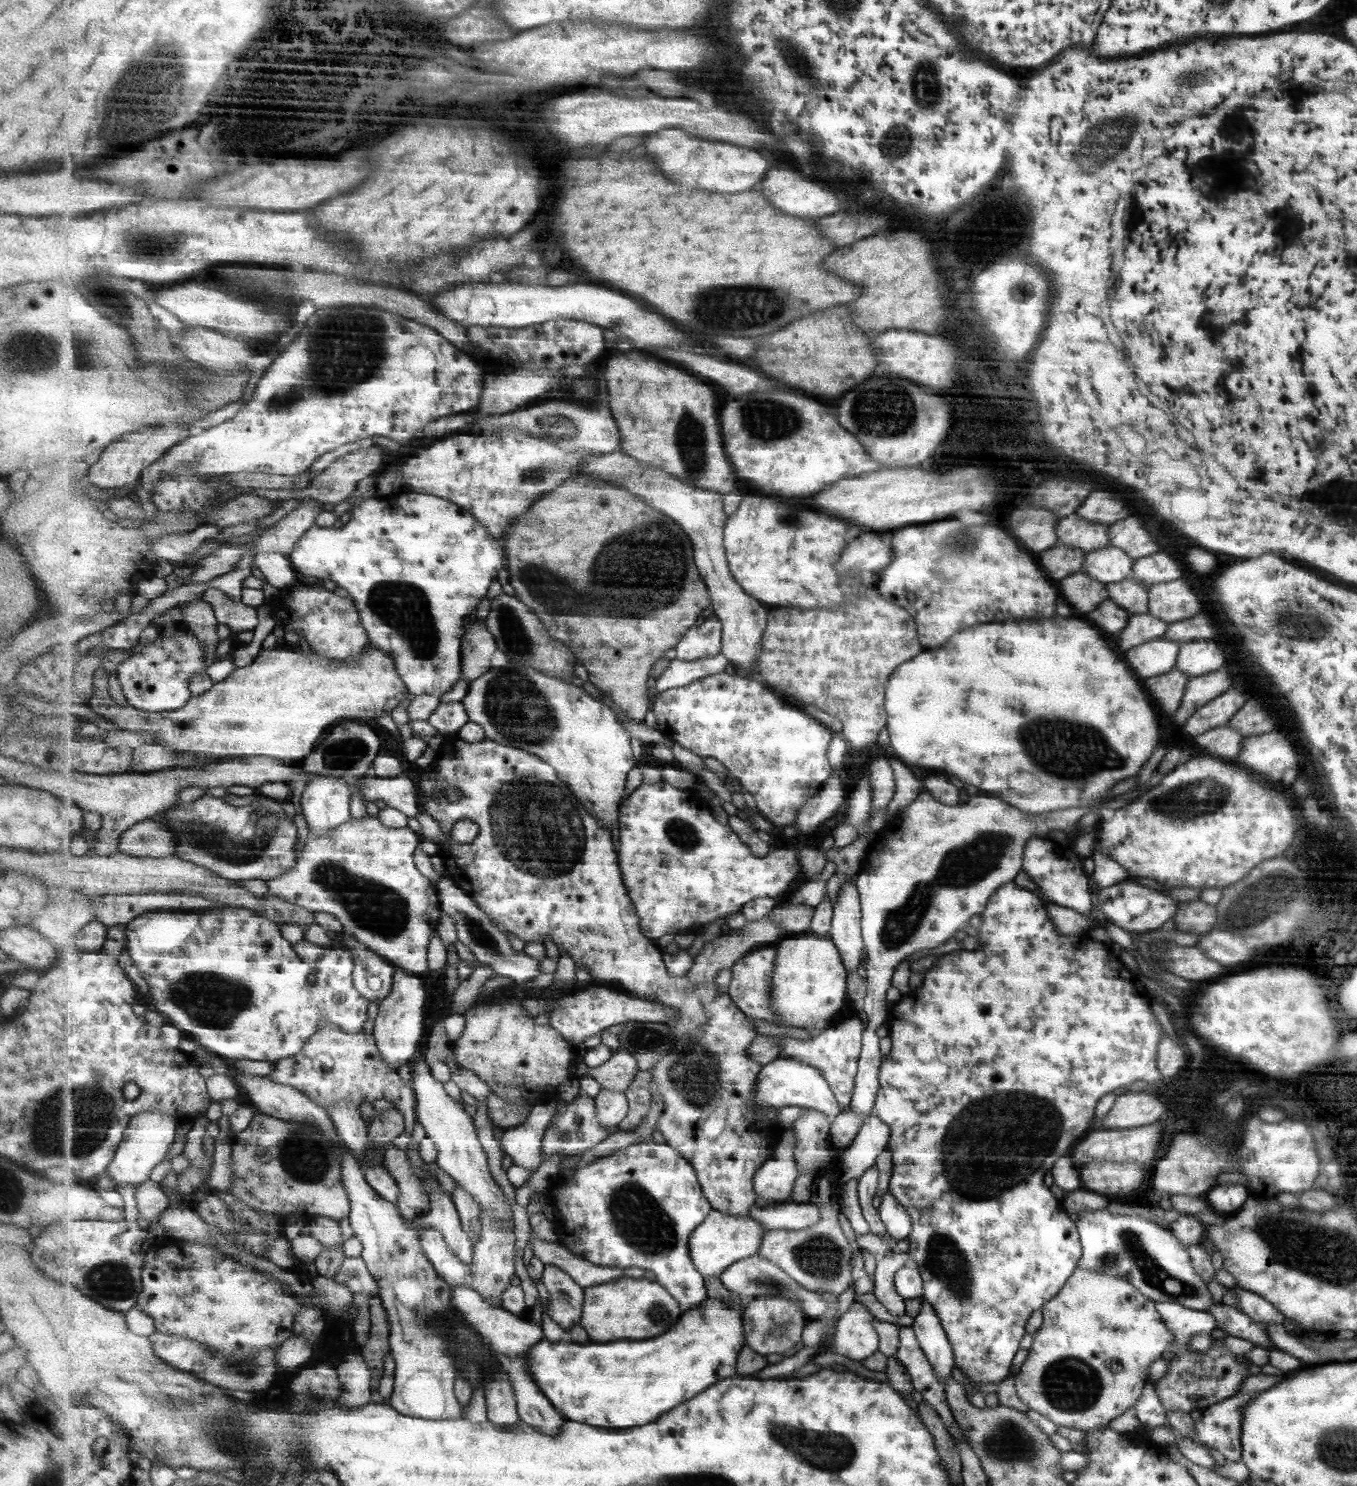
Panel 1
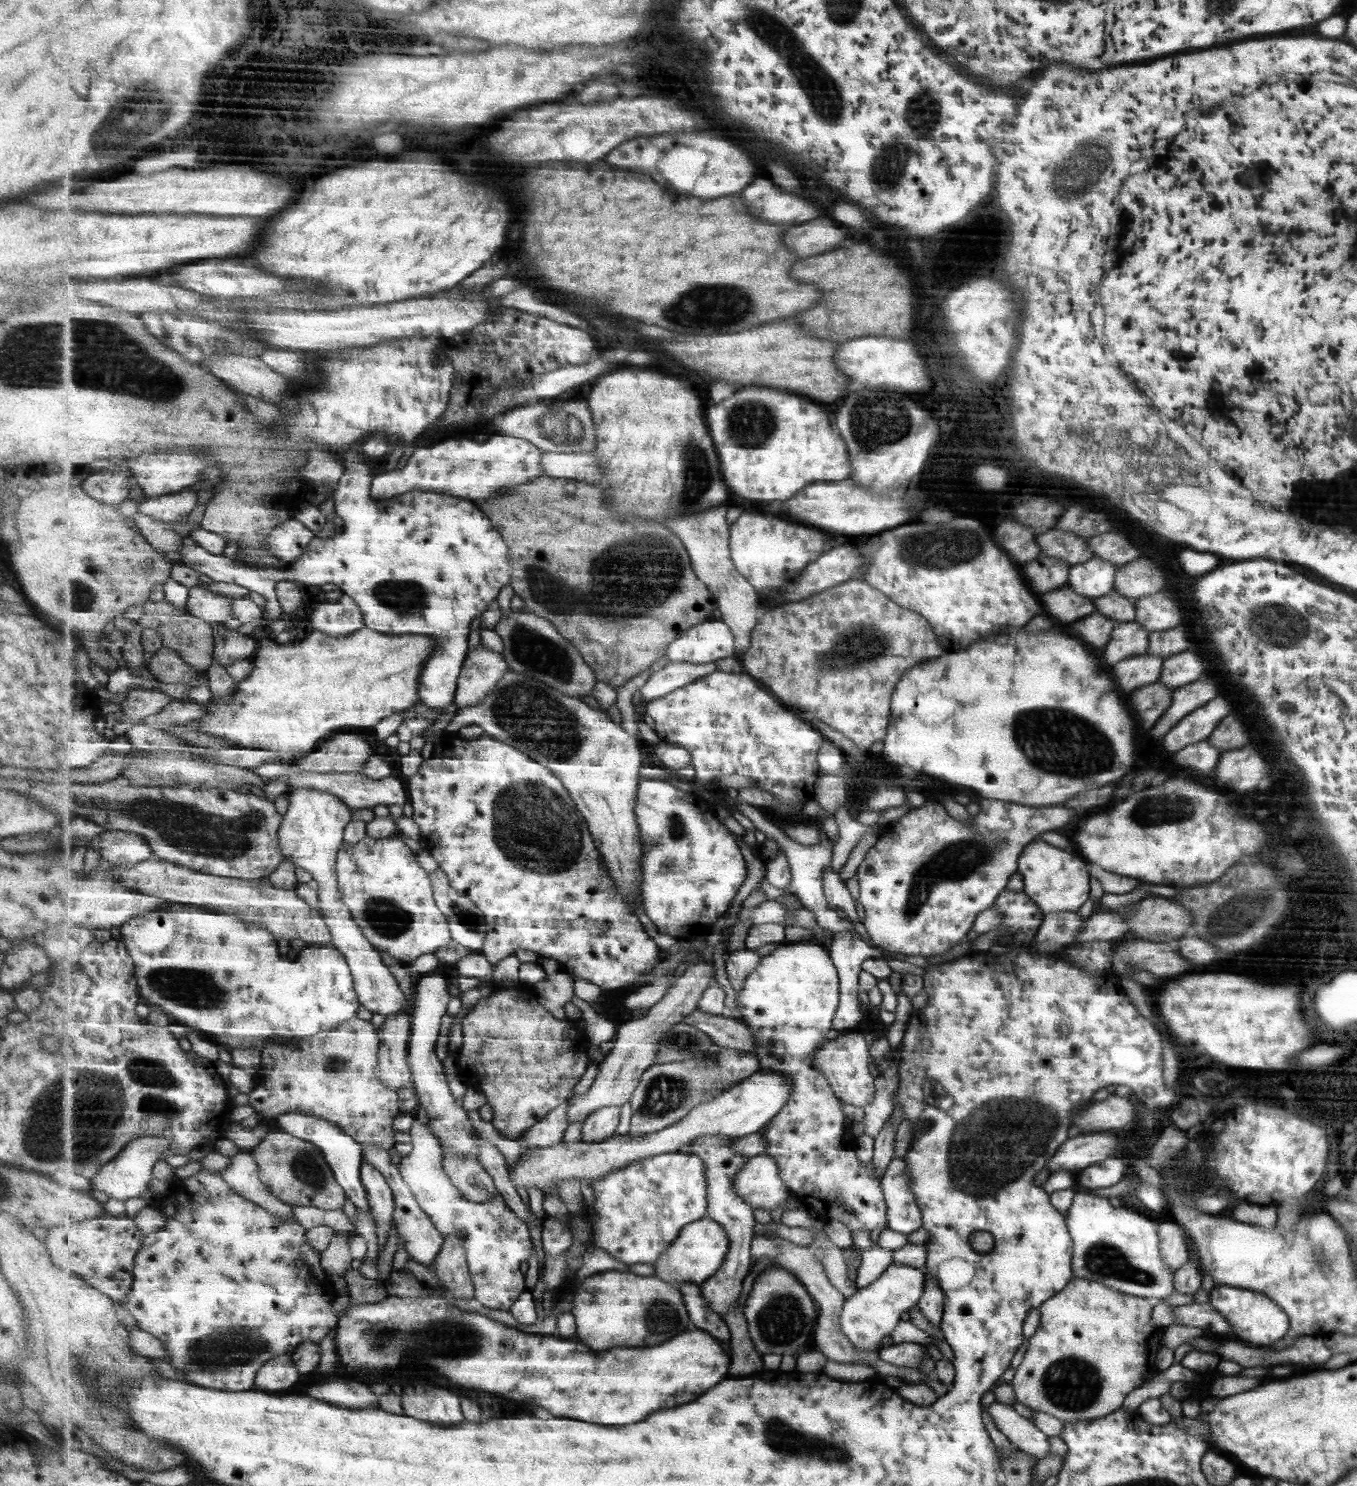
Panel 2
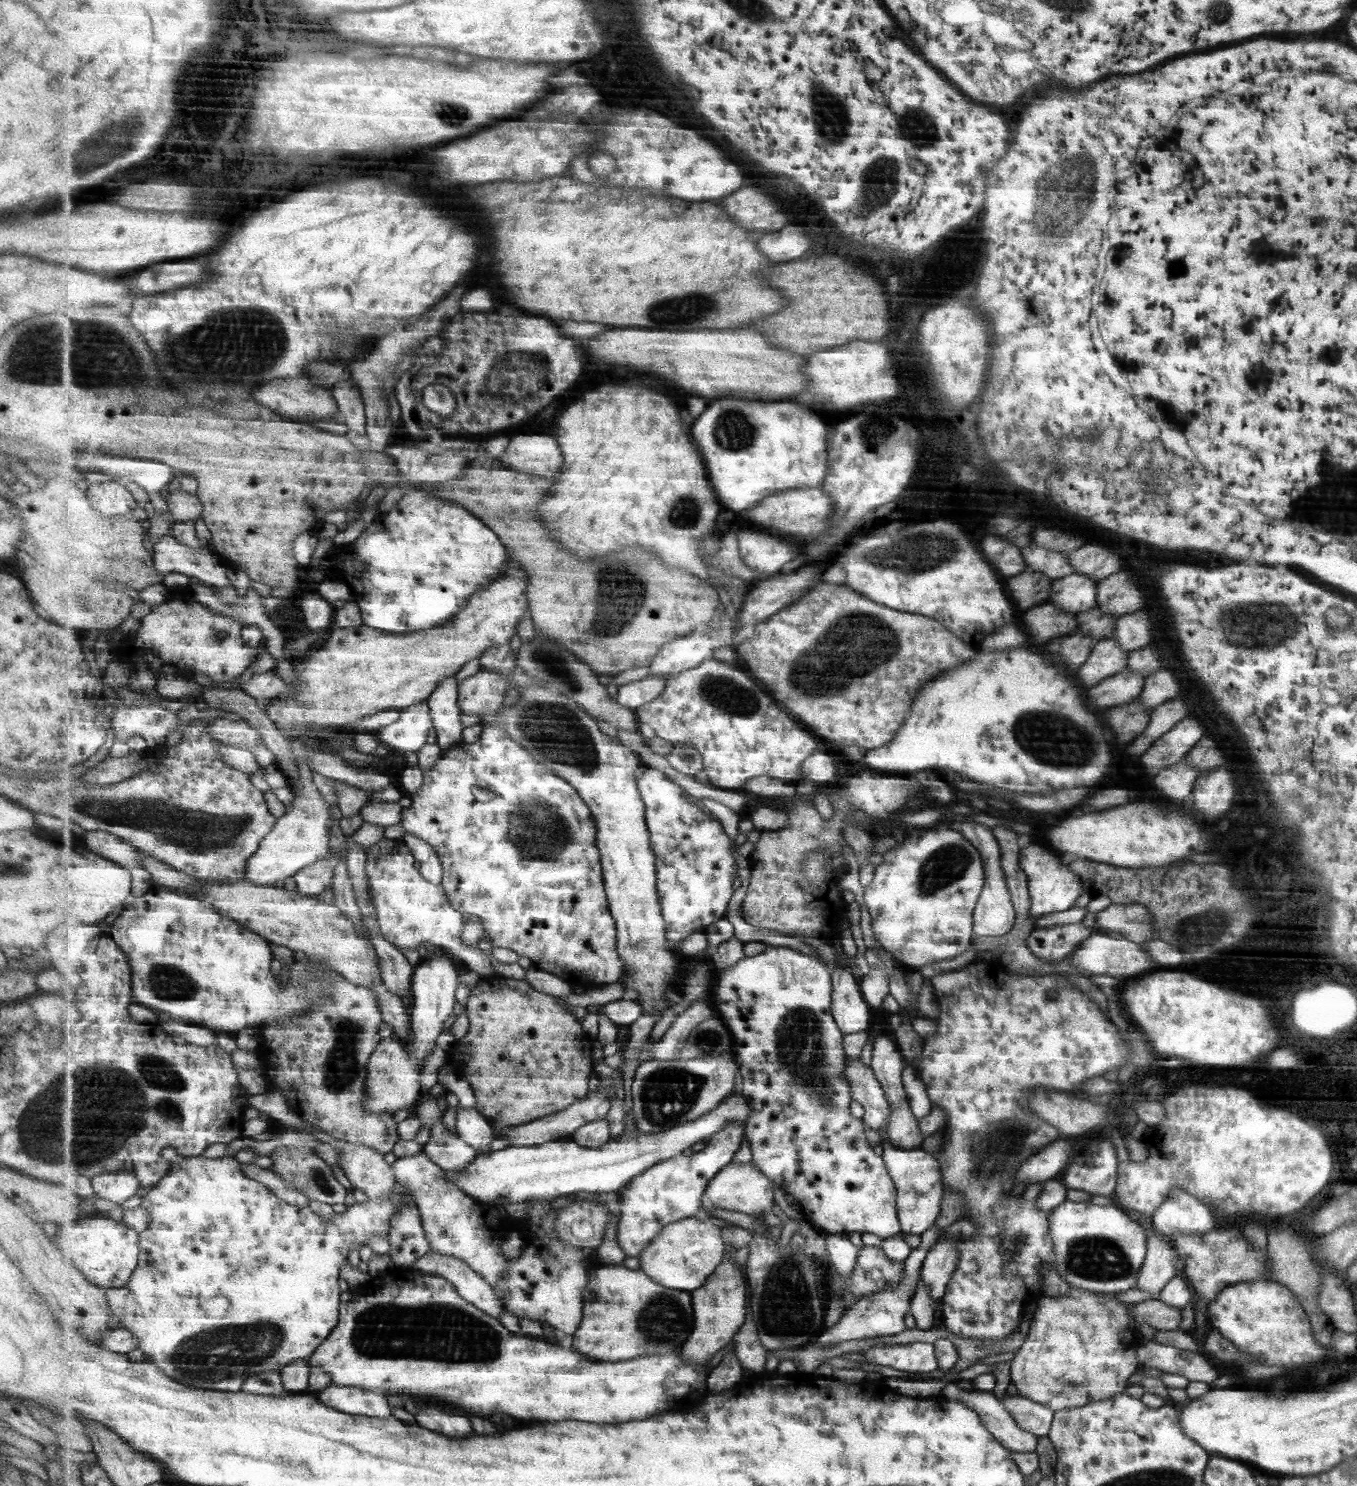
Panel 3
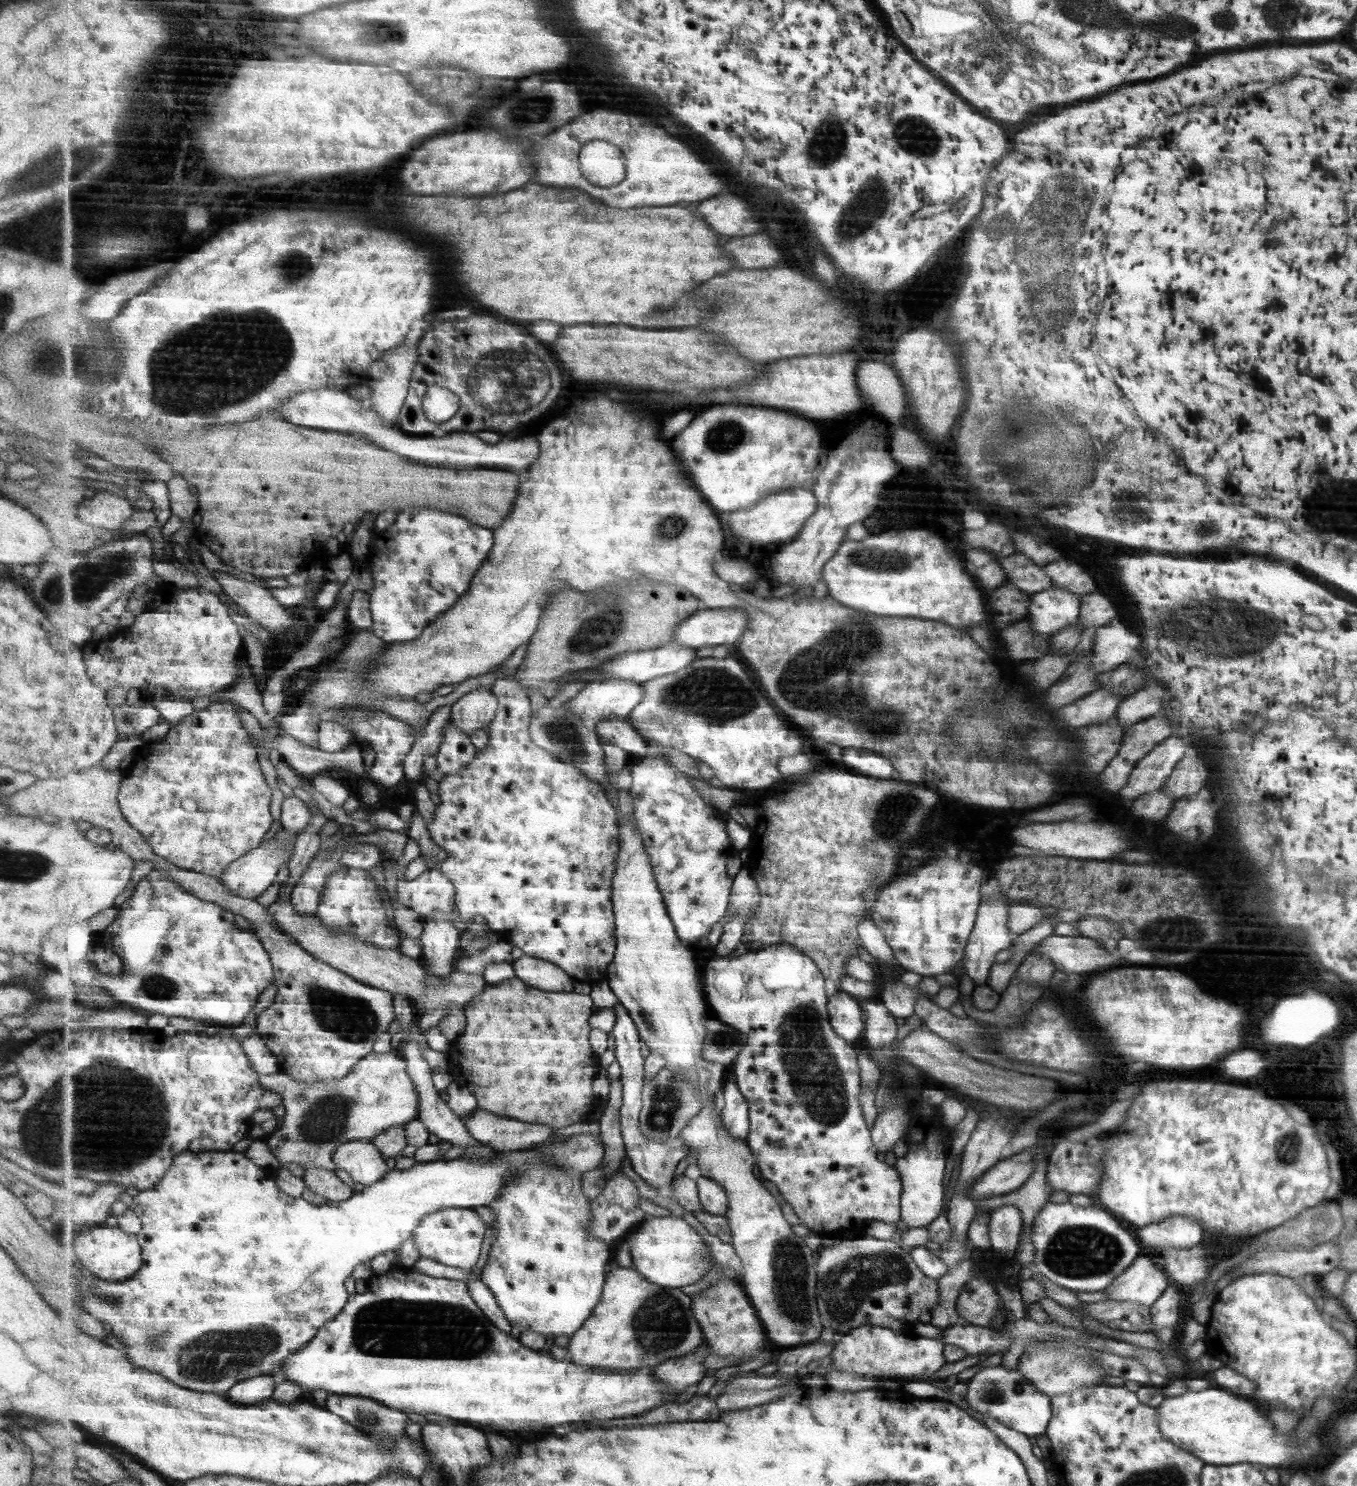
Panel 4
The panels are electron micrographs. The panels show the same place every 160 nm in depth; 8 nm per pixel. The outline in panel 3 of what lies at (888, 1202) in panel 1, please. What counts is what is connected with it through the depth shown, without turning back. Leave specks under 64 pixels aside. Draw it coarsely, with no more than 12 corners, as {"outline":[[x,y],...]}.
{"outline":[[881,1142],[901,1232],[940,1213],[940,1164],[921,1148]]}

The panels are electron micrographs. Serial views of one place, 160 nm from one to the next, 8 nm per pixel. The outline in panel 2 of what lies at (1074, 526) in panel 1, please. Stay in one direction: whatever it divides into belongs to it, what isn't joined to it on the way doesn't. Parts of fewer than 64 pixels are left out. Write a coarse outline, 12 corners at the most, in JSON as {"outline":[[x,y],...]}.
{"outline":[[1053,527],[1034,541],[1069,567],[1094,556],[1085,538]]}

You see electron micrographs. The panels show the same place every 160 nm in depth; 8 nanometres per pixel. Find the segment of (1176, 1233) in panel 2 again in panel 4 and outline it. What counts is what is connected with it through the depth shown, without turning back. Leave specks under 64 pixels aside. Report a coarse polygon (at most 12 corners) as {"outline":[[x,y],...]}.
{"outline":[[1139,1256],[1113,1284],[1108,1300],[1150,1307],[1170,1286],[1165,1271]]}

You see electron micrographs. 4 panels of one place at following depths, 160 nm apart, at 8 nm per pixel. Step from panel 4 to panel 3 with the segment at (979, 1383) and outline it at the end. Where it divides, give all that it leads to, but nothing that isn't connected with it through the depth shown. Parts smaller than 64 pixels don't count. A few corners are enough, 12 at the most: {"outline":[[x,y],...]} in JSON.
{"outline":[[1008,1391],[998,1398],[1025,1432],[1046,1436],[1052,1410]]}

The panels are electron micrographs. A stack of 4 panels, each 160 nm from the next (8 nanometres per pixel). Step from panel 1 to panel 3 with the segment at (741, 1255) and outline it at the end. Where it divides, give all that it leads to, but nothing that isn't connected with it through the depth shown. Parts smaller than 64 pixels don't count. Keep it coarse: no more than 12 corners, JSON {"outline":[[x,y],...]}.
{"outline":[[705,1216],[668,1224],[640,1257],[657,1284],[701,1289],[726,1254]]}

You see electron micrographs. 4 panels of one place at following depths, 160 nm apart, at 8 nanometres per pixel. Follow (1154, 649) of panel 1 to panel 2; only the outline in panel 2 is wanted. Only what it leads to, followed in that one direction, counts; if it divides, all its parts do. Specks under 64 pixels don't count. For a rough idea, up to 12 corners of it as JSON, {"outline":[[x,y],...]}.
{"outline":[[1140,654],[1111,665],[1123,693],[1157,682],[1163,658]]}

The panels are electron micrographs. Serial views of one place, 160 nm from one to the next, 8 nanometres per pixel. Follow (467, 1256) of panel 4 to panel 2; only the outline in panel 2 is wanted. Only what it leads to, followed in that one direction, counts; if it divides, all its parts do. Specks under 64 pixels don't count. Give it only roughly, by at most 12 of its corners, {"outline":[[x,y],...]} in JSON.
{"outline":[[428,1123],[395,1164],[446,1239],[462,1240],[475,1299],[509,1312],[529,1290],[527,1223],[502,1194],[465,1198]]}

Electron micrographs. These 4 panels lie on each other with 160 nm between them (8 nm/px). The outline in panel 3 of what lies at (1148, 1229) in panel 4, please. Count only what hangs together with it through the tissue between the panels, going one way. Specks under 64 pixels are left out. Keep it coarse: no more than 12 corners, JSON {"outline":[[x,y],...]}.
{"outline":[[1172,1188],[1151,1226],[1172,1242],[1213,1229],[1211,1208]]}

